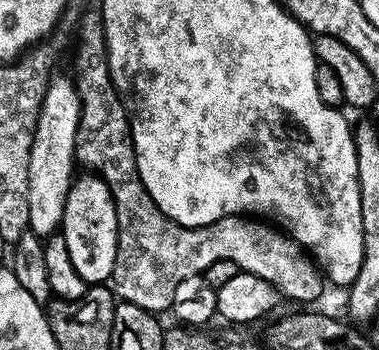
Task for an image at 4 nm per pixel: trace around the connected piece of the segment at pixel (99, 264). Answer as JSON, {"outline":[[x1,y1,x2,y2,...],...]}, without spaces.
{"outline":[[98,176,76,177,65,204,61,233,69,248,69,260,81,275,81,280,89,284,103,284,115,273,117,260,117,212,111,195,111,187]]}

